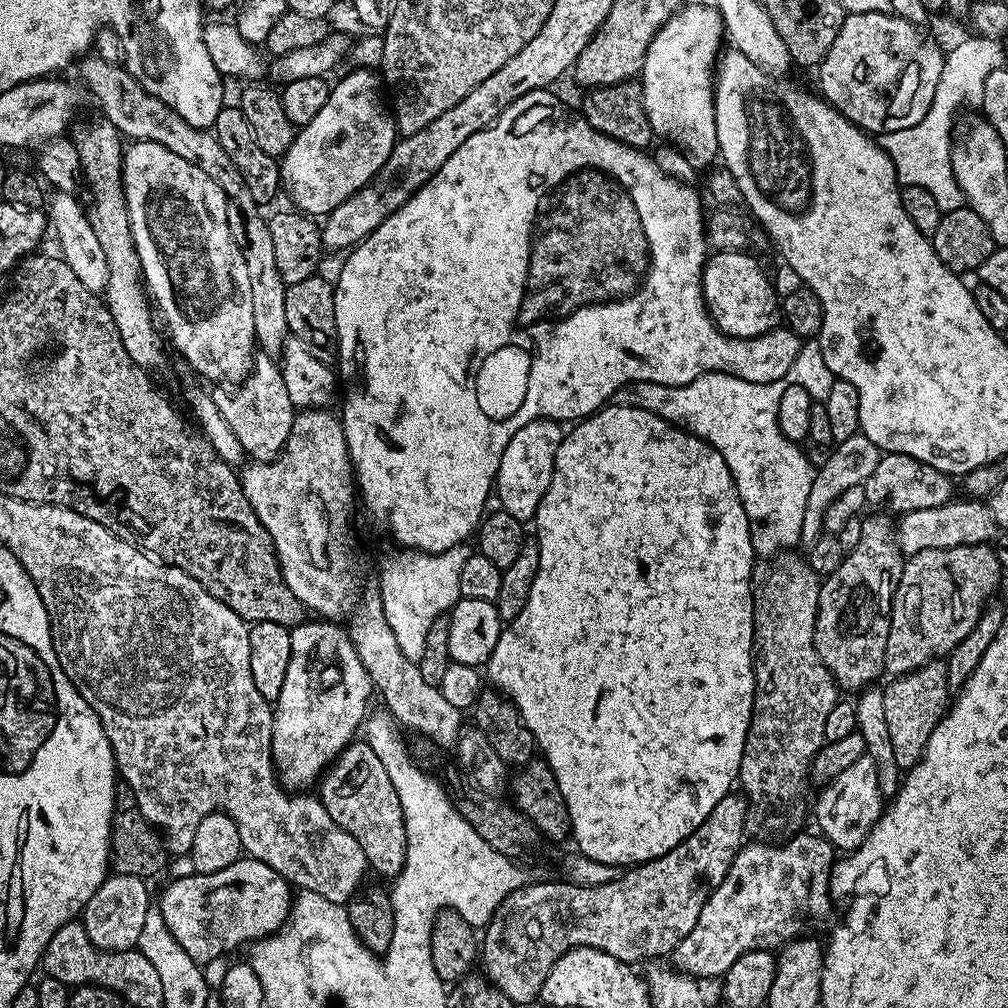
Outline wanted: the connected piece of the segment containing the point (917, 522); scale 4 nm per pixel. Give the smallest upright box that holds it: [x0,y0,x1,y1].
[896,498,998,555]

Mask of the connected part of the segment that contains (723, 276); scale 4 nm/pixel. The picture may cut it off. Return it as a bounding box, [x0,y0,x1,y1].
[704,251,778,340]

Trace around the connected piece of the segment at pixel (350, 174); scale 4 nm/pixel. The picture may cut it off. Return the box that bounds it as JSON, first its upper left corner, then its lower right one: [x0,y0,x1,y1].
[279,67,396,218]

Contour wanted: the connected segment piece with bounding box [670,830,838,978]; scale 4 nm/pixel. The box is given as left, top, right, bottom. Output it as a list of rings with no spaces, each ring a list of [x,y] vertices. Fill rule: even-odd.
[[[801,830],[792,839],[783,842],[774,844],[765,844],[763,842],[745,843],[741,847],[740,853],[734,858],[726,878],[722,878],[722,882],[710,894],[706,906],[702,906],[702,914],[698,914],[698,922],[694,922],[694,930],[690,930],[690,934],[686,934],[686,938],[682,938],[682,942],[678,942],[678,946],[671,952],[670,960],[676,971],[685,972],[686,975],[693,978],[701,978],[700,976],[723,977],[724,972],[730,970],[730,966],[734,966],[734,962],[738,962],[738,958],[742,958],[742,954],[746,954],[750,950],[758,950],[759,948],[776,950],[787,944],[789,940],[797,939],[803,933],[800,931],[804,928],[804,912],[812,920],[822,919],[828,912],[828,904],[830,908],[830,878],[832,877],[832,866],[838,859],[838,852],[837,849],[833,848],[831,842],[824,839],[823,835],[815,835],[811,836],[808,830]]]

